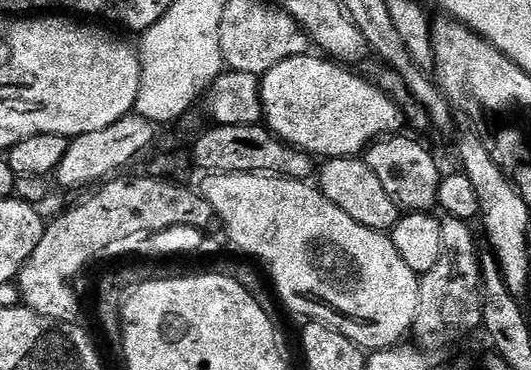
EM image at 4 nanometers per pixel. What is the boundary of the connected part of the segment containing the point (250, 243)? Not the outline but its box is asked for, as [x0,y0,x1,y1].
[200,173,419,351]

